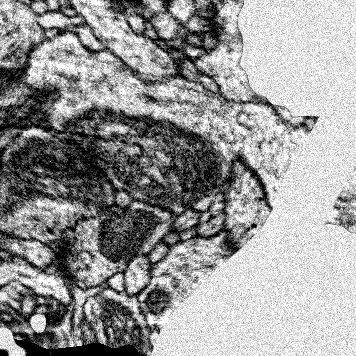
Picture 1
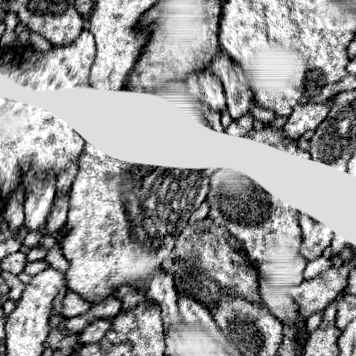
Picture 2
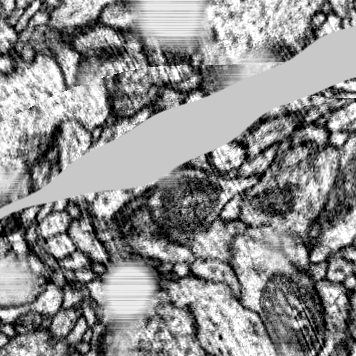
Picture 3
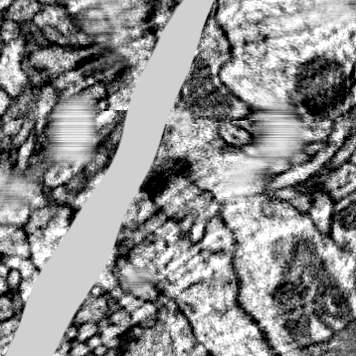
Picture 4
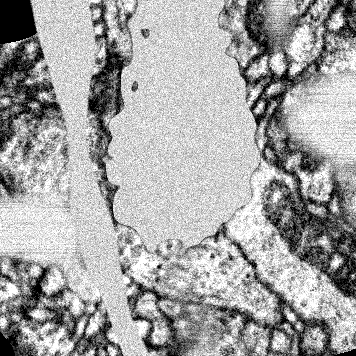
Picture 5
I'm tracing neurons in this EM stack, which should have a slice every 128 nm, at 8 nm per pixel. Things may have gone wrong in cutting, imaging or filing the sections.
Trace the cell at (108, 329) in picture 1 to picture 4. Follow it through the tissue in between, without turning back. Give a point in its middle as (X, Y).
(354, 217)

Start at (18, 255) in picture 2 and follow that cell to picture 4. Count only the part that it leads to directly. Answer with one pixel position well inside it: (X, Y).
(5, 241)

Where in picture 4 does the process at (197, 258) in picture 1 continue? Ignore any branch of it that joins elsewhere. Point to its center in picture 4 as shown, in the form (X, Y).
(302, 31)

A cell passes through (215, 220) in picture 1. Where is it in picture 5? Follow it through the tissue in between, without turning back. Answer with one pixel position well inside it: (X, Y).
(260, 69)

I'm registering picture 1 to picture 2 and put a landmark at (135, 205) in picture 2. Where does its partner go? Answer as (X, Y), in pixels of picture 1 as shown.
(175, 130)

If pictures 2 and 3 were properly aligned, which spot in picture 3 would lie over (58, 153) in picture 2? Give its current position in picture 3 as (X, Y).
(88, 120)

